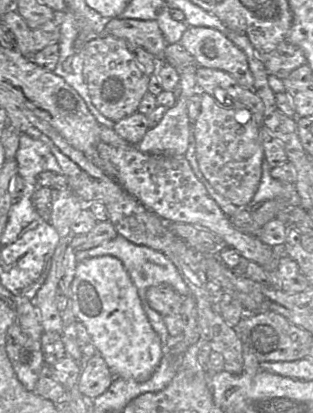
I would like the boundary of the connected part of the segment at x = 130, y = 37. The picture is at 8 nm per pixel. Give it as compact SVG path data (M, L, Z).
M111 18L105 33L125 40L129 45L138 45L157 59L163 60L168 43L155 20Z

